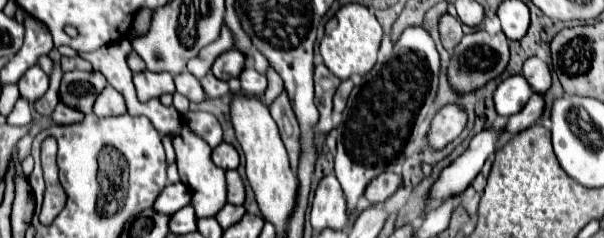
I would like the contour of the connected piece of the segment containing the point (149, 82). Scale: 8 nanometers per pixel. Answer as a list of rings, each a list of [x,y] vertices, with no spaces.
[[[149,70],[133,74],[133,84],[137,88],[137,98],[141,98],[141,102],[147,102],[151,98],[159,98],[165,92],[175,92],[175,84],[173,84],[173,76],[171,74],[153,74]]]

